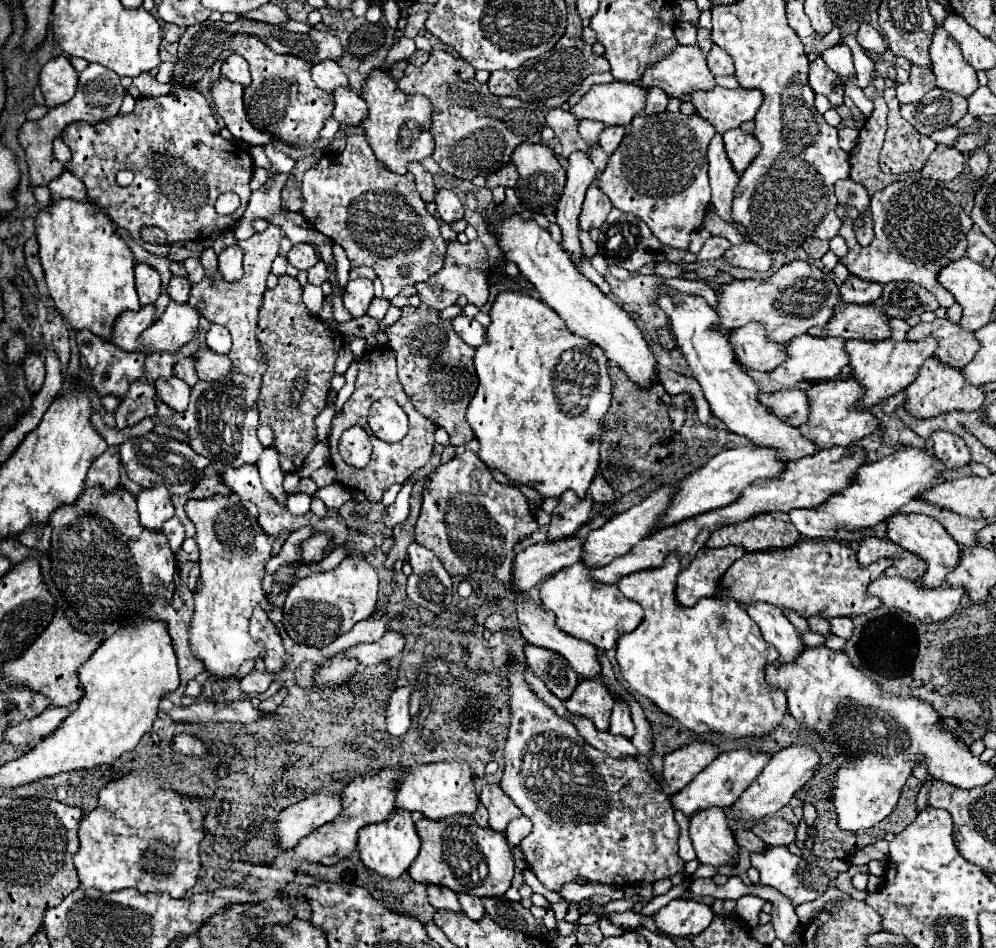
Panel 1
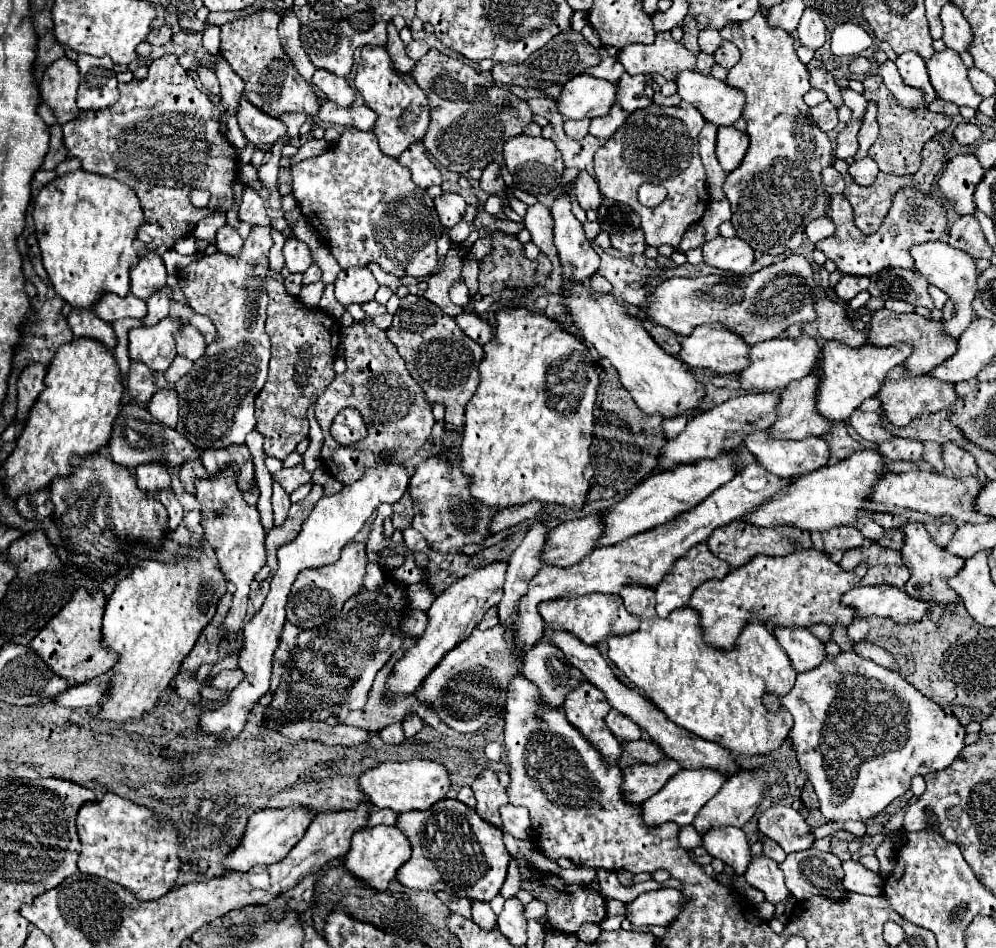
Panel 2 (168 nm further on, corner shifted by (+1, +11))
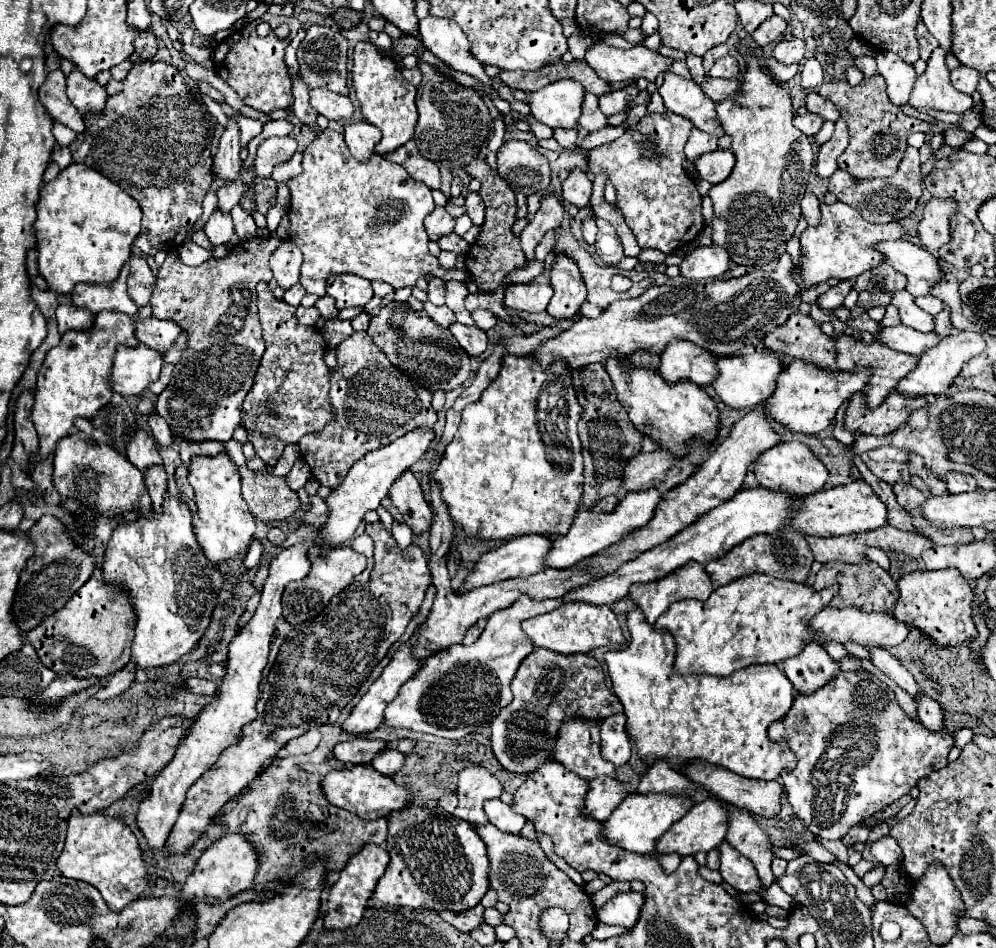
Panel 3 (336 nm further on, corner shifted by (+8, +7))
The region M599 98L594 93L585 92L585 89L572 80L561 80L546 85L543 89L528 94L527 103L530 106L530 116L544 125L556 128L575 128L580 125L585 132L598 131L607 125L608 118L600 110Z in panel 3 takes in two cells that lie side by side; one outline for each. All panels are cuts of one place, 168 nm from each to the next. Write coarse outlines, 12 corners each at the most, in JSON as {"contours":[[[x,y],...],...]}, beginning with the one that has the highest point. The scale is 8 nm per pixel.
{"contours":[[[561,80],[528,94],[530,116],[575,128],[585,89]],[[585,92],[578,124],[585,132],[598,131],[608,118],[599,98]]]}

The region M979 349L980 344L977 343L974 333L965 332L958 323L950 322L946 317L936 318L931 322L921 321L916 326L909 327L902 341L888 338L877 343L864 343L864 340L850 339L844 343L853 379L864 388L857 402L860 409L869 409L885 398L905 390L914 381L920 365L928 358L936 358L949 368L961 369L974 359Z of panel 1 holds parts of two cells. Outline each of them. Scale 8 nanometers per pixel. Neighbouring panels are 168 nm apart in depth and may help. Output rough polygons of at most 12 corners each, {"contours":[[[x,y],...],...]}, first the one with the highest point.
{"contours":[[[945,318],[909,327],[905,340],[933,338],[933,358],[961,369],[979,352],[975,334]],[[936,340],[844,343],[857,402],[869,409],[905,390]]]}

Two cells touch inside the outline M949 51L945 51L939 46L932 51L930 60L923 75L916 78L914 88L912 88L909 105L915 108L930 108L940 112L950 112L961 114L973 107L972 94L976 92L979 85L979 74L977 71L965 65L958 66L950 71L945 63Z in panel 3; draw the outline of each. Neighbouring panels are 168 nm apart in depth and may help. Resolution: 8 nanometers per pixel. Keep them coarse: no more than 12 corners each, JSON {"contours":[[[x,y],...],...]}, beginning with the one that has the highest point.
{"contours":[[[932,51],[910,106],[961,115],[972,96],[950,81],[948,53]],[[960,65],[951,71],[954,88],[971,96],[979,74]]]}

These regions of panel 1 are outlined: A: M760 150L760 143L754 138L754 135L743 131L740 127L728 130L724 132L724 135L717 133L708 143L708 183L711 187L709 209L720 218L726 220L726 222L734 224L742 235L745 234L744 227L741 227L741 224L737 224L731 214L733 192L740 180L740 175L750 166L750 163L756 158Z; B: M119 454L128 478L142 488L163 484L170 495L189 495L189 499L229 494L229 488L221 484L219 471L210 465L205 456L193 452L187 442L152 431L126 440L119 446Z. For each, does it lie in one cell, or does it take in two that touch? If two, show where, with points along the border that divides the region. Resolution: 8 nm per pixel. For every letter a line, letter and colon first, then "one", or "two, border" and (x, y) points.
A: two, border (722, 134), (721, 138), (725, 155), (731, 167), (739, 175)
B: two, border (209, 465), (202, 471), (202, 476), (189, 494)

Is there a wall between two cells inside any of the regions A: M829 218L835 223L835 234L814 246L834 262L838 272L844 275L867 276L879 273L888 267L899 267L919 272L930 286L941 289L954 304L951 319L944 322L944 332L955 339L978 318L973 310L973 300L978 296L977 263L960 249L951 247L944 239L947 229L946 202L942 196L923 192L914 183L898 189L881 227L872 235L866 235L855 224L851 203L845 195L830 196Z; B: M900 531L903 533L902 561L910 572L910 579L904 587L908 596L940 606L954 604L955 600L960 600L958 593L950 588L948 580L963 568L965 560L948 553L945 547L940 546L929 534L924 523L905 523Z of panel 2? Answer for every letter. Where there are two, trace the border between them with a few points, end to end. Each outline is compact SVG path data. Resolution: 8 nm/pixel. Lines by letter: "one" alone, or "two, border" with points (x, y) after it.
A: two, border (943, 239), (926, 240), (910, 249), (910, 257), (917, 270)
B: one

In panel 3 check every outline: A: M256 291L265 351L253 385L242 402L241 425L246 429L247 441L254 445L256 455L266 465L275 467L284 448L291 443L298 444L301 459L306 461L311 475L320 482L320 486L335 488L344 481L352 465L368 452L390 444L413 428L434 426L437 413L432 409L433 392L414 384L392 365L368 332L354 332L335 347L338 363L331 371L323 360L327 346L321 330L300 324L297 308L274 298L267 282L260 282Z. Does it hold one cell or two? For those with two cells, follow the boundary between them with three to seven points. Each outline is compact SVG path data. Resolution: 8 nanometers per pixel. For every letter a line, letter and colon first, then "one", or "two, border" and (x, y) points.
A: two, border (331, 371), (327, 394), (332, 418), (320, 430), (304, 434), (298, 443)

